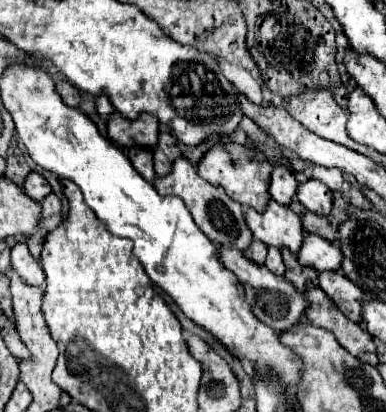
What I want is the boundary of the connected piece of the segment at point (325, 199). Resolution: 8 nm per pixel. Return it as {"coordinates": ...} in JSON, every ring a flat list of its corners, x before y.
{"coordinates":[[317,179,305,181,297,191,297,199,305,205,305,209,317,215,327,215,331,211,331,195,331,189]]}

